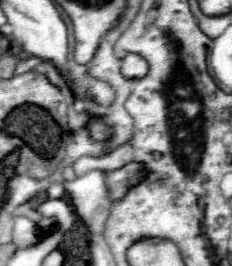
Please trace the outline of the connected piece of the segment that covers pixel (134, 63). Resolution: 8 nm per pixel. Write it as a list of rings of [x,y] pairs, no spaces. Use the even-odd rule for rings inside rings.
[[[125,55],[123,57],[123,67],[121,67],[121,73],[125,77],[145,77],[149,71],[149,63],[145,63],[145,59],[141,55]]]

